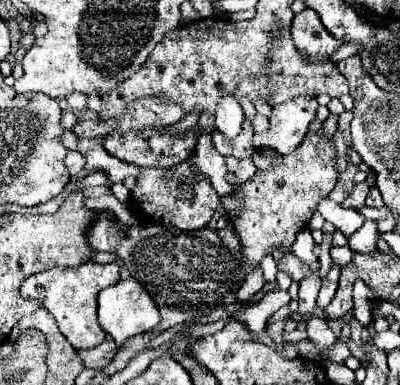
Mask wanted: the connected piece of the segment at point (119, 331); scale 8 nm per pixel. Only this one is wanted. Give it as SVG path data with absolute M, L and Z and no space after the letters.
M128 278L128 280L120 280L114 286L108 286L100 292L98 322L114 338L116 344L124 344L128 338L132 338L136 334L150 332L160 322L160 314L158 314L154 300L144 290L144 286L140 282L136 282L134 278Z

